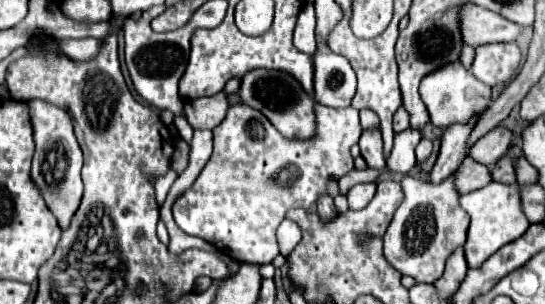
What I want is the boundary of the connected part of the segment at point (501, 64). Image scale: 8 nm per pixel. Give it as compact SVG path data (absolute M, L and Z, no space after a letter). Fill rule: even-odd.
M486 44L476 48L472 74L486 86L506 86L520 68L522 52L516 44Z

